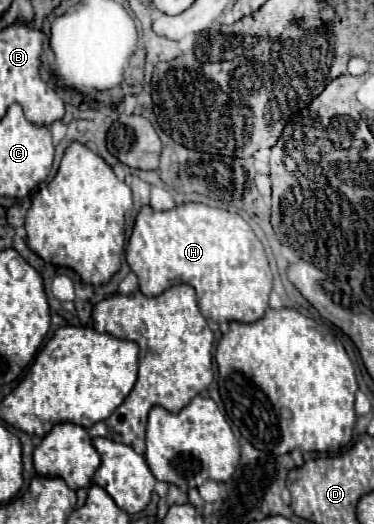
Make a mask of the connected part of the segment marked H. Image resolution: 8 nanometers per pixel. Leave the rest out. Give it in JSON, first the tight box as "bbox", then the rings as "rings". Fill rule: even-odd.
{"bbox":[125,202,273,322],"rings":[[[199,202],[179,204],[163,212],[157,212],[151,206],[143,206],[135,220],[125,256],[131,270],[137,274],[139,290],[145,296],[157,296],[175,284],[191,284],[197,290],[199,310],[207,320],[213,318],[215,322],[255,322],[269,308],[267,302],[273,284],[269,260],[265,256],[263,244],[253,234],[251,226],[235,212]]]}

